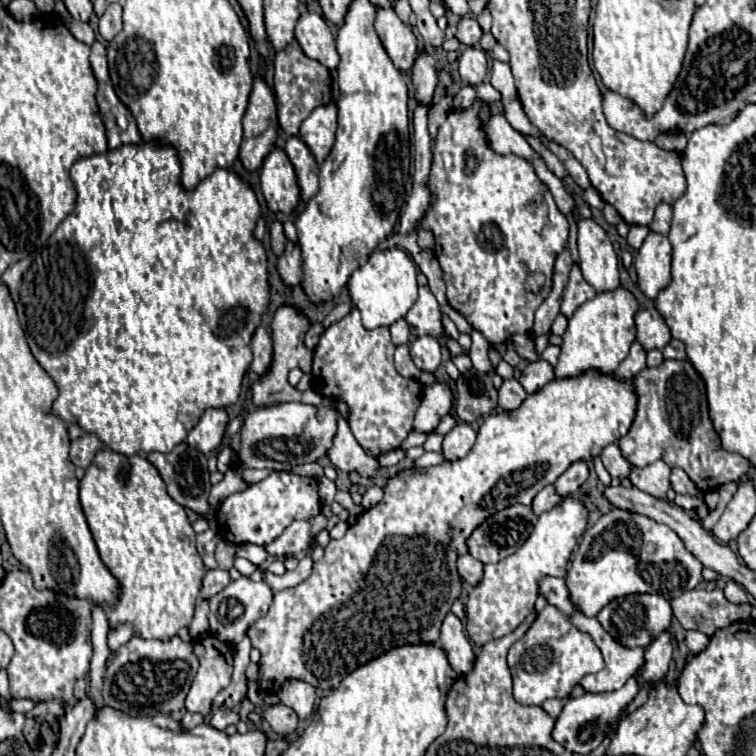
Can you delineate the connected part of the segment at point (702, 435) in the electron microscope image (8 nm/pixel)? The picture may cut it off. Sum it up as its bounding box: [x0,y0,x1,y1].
[618,361,750,493]

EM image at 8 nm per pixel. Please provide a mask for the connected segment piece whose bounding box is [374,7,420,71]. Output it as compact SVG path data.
M380 9L374 21L376 33L382 39L386 53L400 71L410 71L420 57L418 39L410 25L406 25L392 9Z

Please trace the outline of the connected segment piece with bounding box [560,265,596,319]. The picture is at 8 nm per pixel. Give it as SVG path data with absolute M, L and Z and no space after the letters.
M574 265L572 271L570 271L570 277L568 277L568 285L566 285L566 291L564 291L564 301L562 301L562 307L560 307L560 313L570 319L574 315L574 311L588 299L592 299L596 295L596 289L582 277L580 273L580 267Z

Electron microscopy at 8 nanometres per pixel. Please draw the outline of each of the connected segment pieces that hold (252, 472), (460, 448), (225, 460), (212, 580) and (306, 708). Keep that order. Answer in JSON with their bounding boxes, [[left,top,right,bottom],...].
[[242,468,273,484],[442,421,476,461],[217,446,232,474],[200,569,230,599],[278,679,316,719]]

